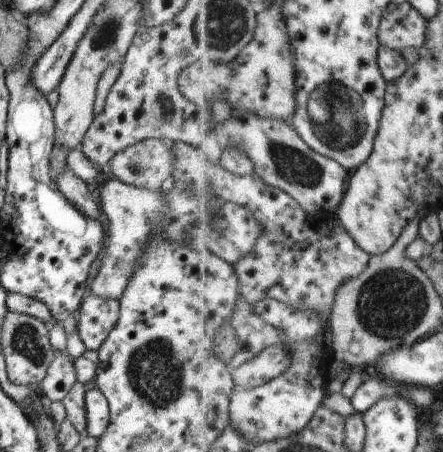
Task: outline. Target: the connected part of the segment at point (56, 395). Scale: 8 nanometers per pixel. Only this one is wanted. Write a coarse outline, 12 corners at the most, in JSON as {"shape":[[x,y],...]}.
{"shape":[[65,352],[55,358],[37,390],[52,402],[77,381],[75,366]]}

